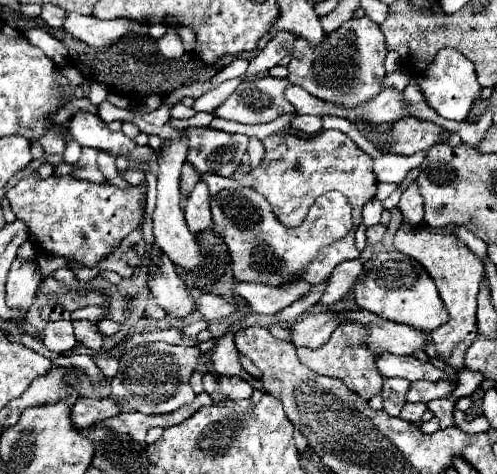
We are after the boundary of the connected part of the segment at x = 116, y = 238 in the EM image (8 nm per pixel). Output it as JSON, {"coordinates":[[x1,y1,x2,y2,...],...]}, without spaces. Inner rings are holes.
{"coordinates":[[37,169,23,175,23,179,7,191,7,199,17,219,27,223,31,241,45,255,63,257,71,267,95,267,111,255,121,241,135,231,145,219,143,197,147,183,119,189,111,183,91,183,73,175,51,175,43,179]]}

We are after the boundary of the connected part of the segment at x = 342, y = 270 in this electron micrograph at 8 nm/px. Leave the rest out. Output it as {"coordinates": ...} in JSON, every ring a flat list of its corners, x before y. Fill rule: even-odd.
{"coordinates":[[360,259,347,260,337,265,337,269,331,275,331,283,325,289,317,305,327,307,327,305,337,303,341,297,345,297,353,289,353,285,359,281,363,271,365,271,365,265,361,263]]}

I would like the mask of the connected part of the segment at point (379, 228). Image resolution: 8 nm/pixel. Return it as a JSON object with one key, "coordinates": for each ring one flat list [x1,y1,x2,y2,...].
{"coordinates":[[373,225,373,227,369,227,367,229,367,247,375,247,383,239,385,229,387,229,385,225]]}

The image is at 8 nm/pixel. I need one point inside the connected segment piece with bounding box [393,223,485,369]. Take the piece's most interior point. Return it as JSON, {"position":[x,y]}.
{"position":[457,272]}

